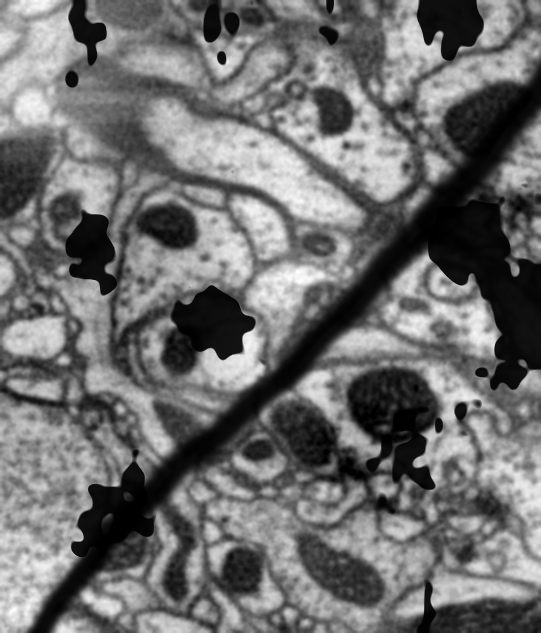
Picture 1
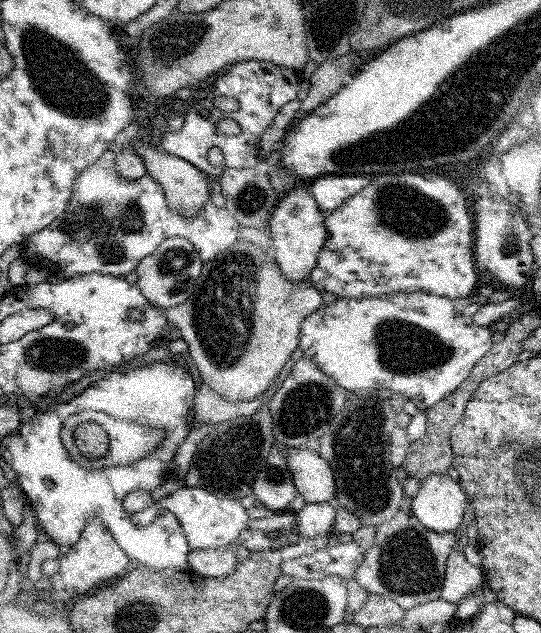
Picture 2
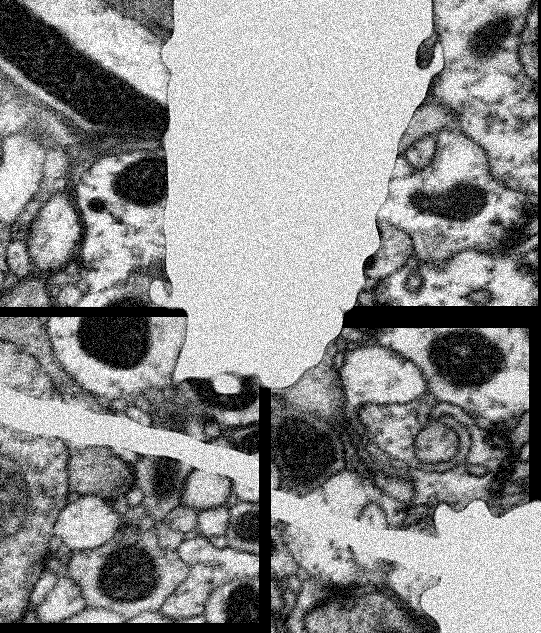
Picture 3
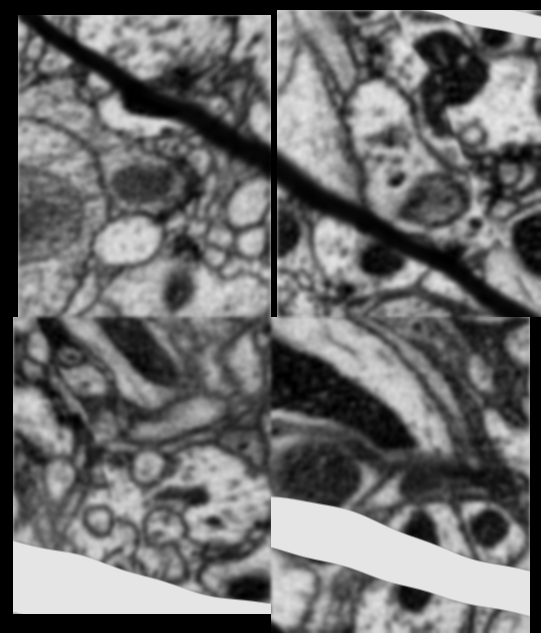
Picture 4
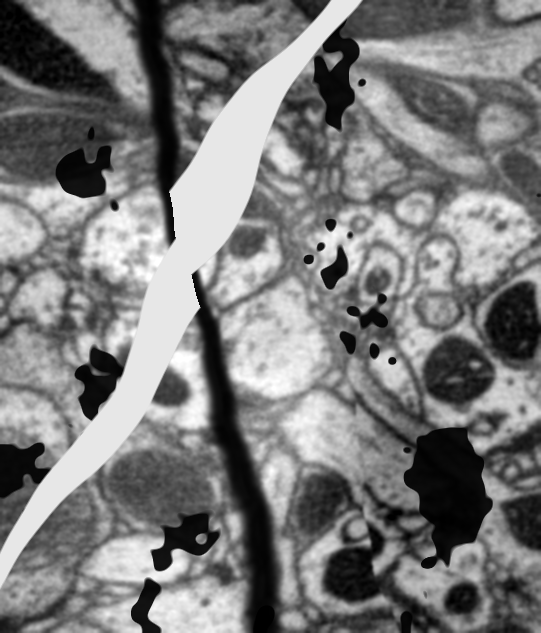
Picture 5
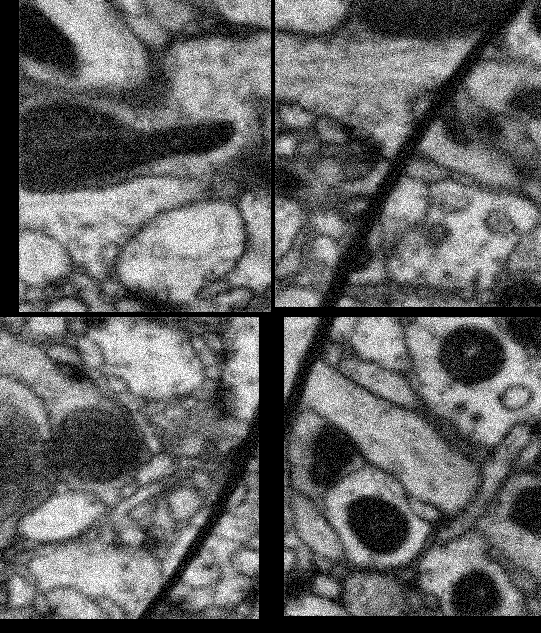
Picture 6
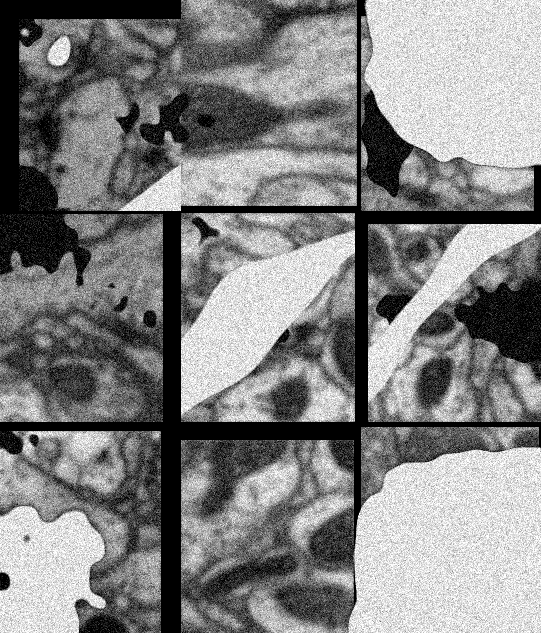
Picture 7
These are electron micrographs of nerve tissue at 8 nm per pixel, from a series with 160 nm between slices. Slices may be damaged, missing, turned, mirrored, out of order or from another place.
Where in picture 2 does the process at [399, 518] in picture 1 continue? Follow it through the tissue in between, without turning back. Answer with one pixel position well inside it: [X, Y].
[96, 558]

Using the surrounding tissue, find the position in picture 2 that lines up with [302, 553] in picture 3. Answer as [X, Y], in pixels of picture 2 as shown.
[230, 540]

